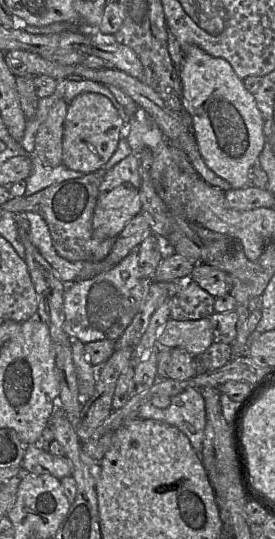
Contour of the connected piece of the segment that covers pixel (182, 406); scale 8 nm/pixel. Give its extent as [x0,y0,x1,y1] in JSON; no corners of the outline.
[138,388,206,460]

